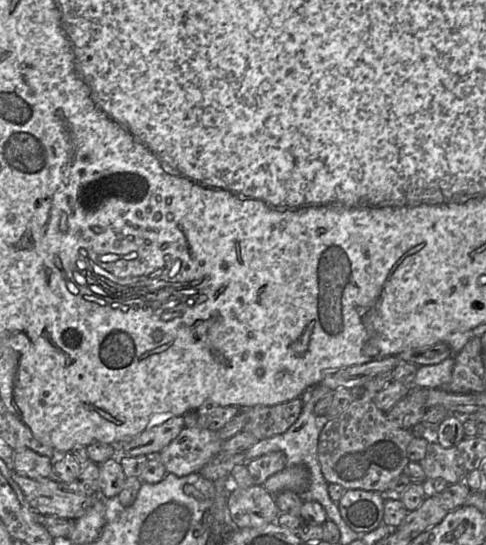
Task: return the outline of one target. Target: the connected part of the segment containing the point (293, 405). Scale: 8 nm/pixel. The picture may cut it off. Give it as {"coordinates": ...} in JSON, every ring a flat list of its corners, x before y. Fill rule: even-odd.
{"coordinates":[[298,397,273,406,241,408,247,413,247,423,242,430,250,432,258,440,284,433,297,421,302,407,303,398]]}

